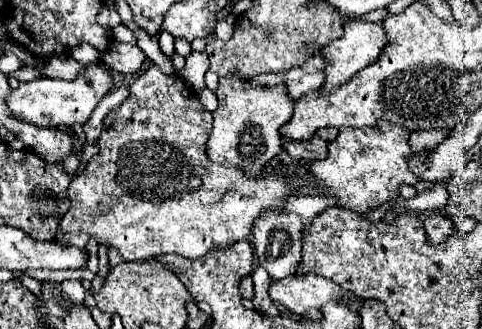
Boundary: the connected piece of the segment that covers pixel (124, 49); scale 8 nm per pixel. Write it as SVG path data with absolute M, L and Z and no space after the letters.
M120 42L113 43L106 52L102 52L100 58L110 70L116 70L116 72L122 72L122 74L140 72L144 62L148 60L137 45Z

